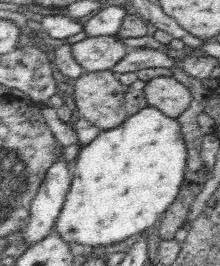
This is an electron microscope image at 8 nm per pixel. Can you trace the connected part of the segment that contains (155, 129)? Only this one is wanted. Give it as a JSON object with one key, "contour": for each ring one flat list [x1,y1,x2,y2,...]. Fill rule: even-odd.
{"contour":[[147,107,128,117,119,127,101,132,97,139,81,147,71,167,72,181,62,211,56,221,57,234,69,245,78,243,105,248,151,229,178,196,186,174,187,151,182,128,176,119,166,117,159,109]]}

